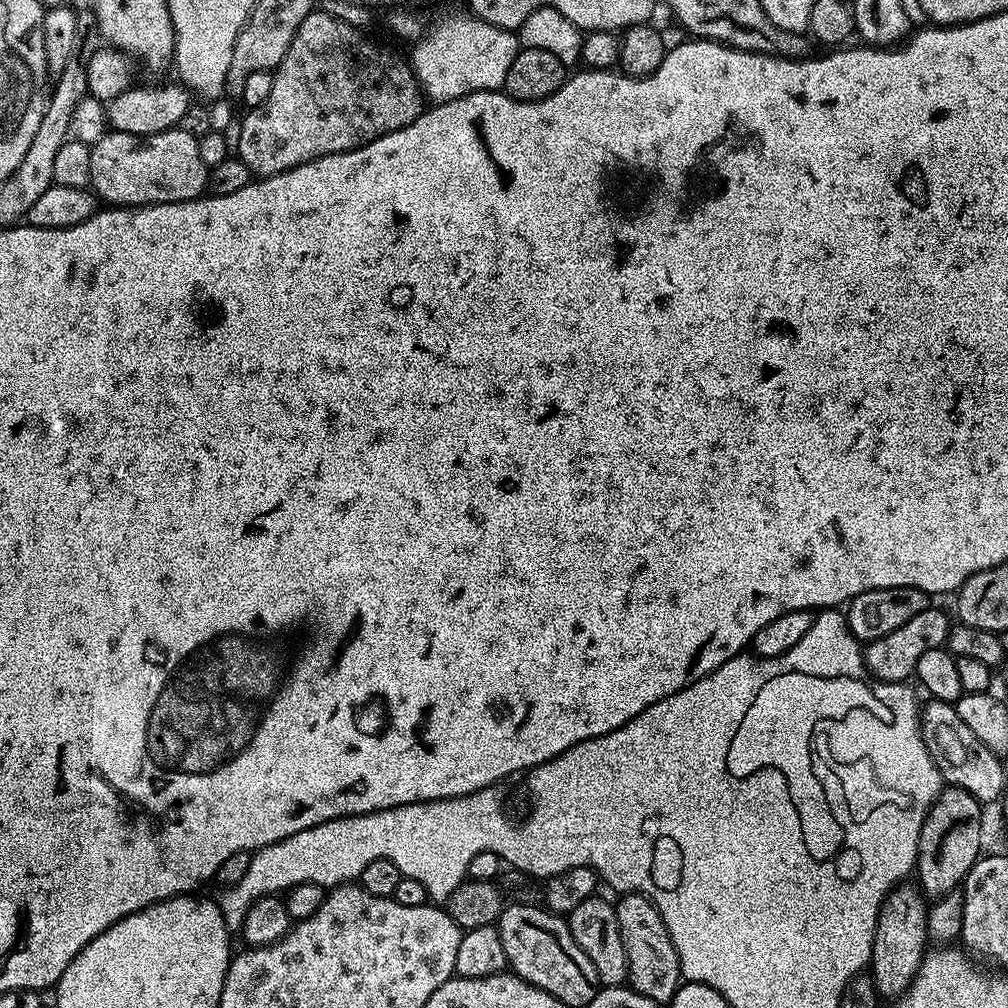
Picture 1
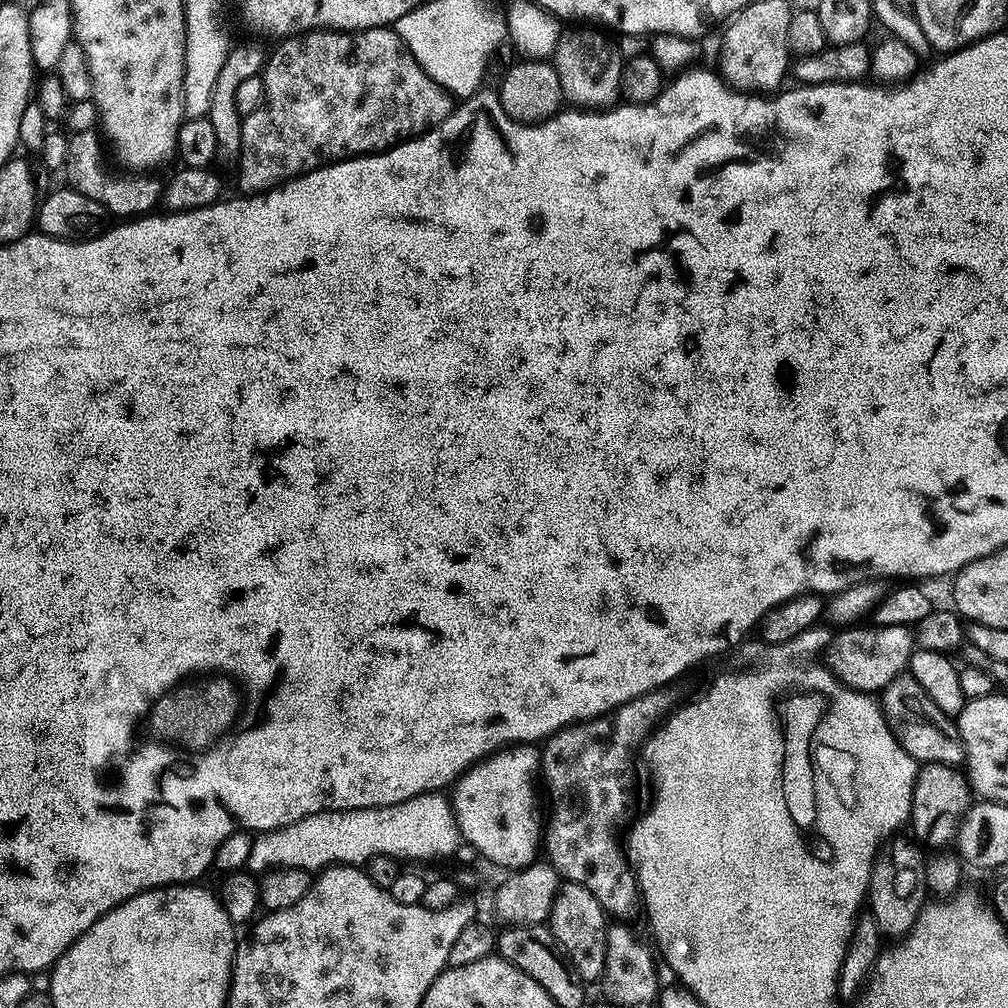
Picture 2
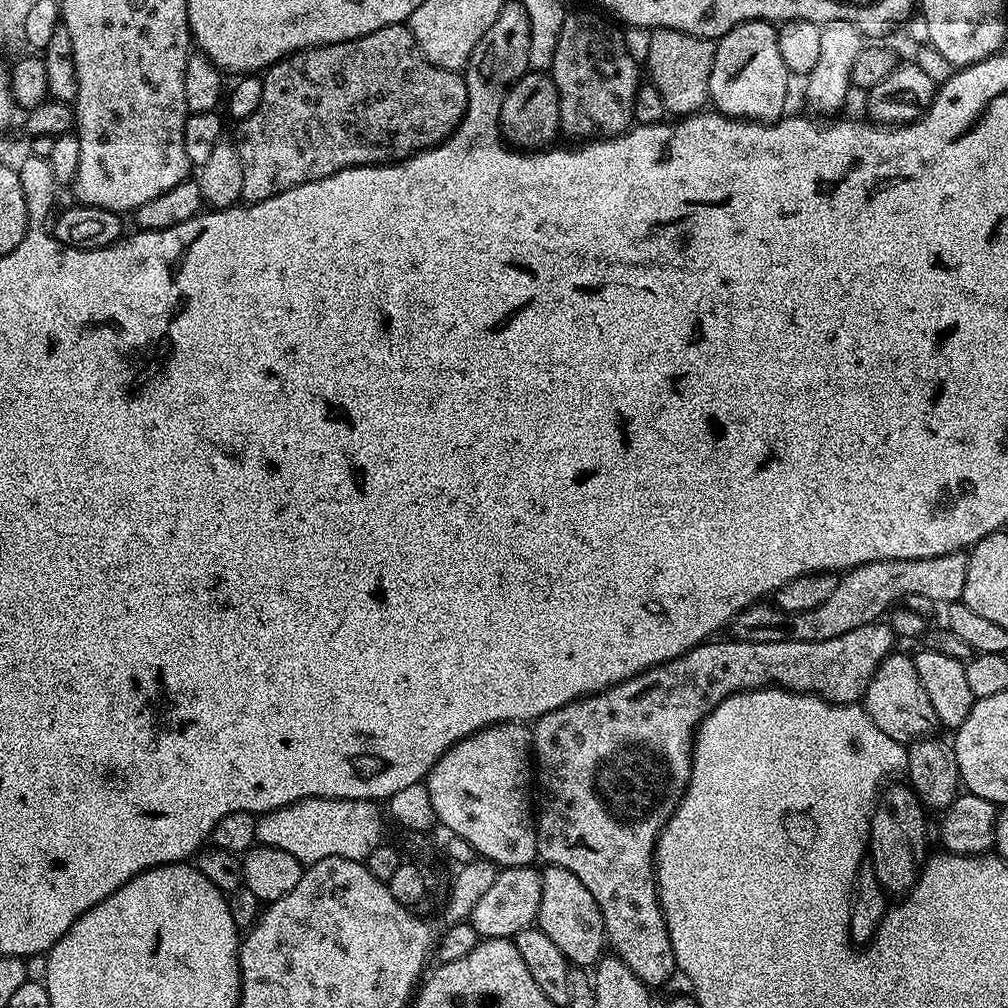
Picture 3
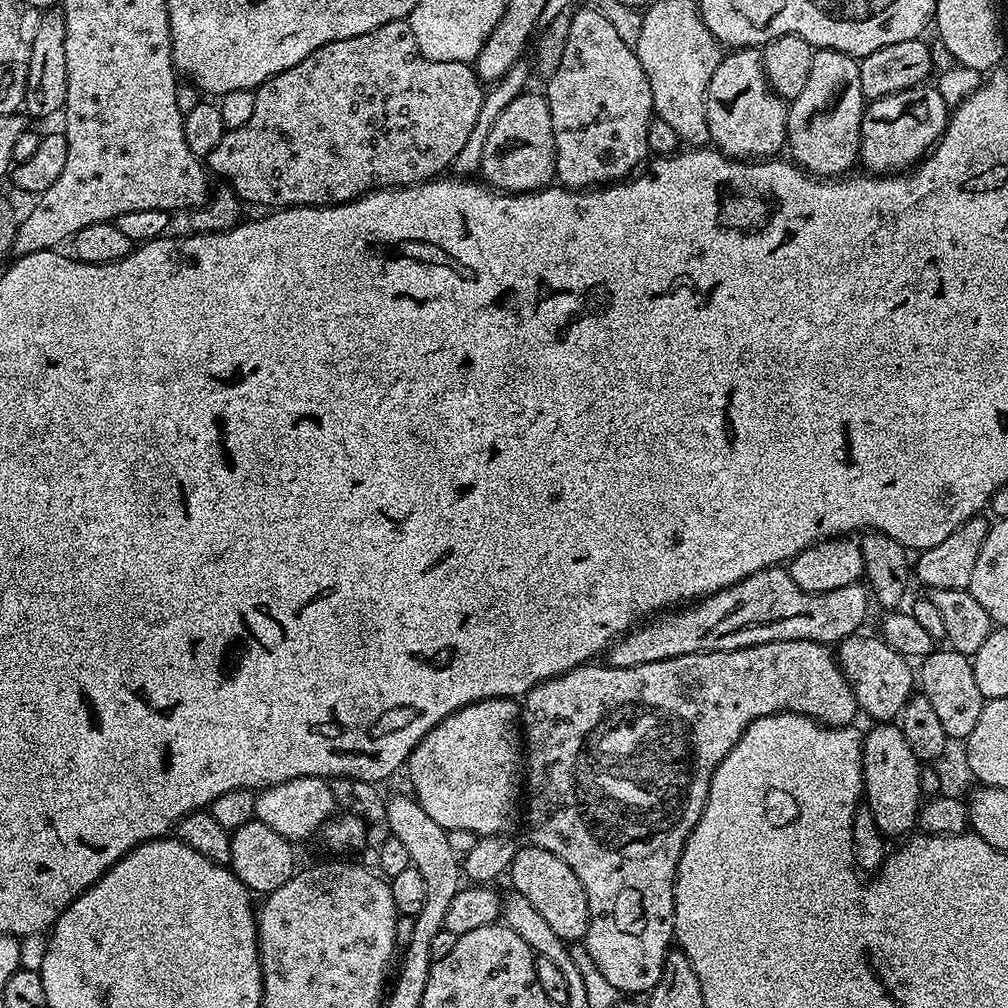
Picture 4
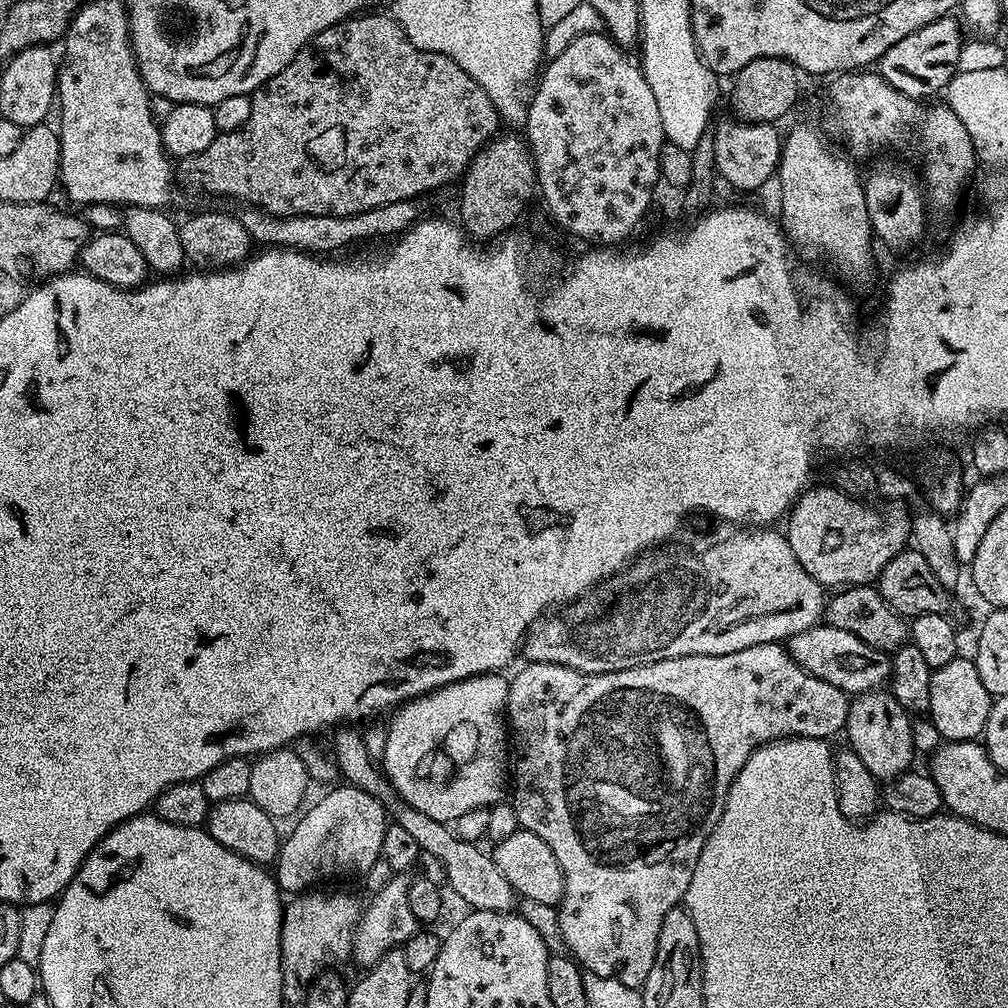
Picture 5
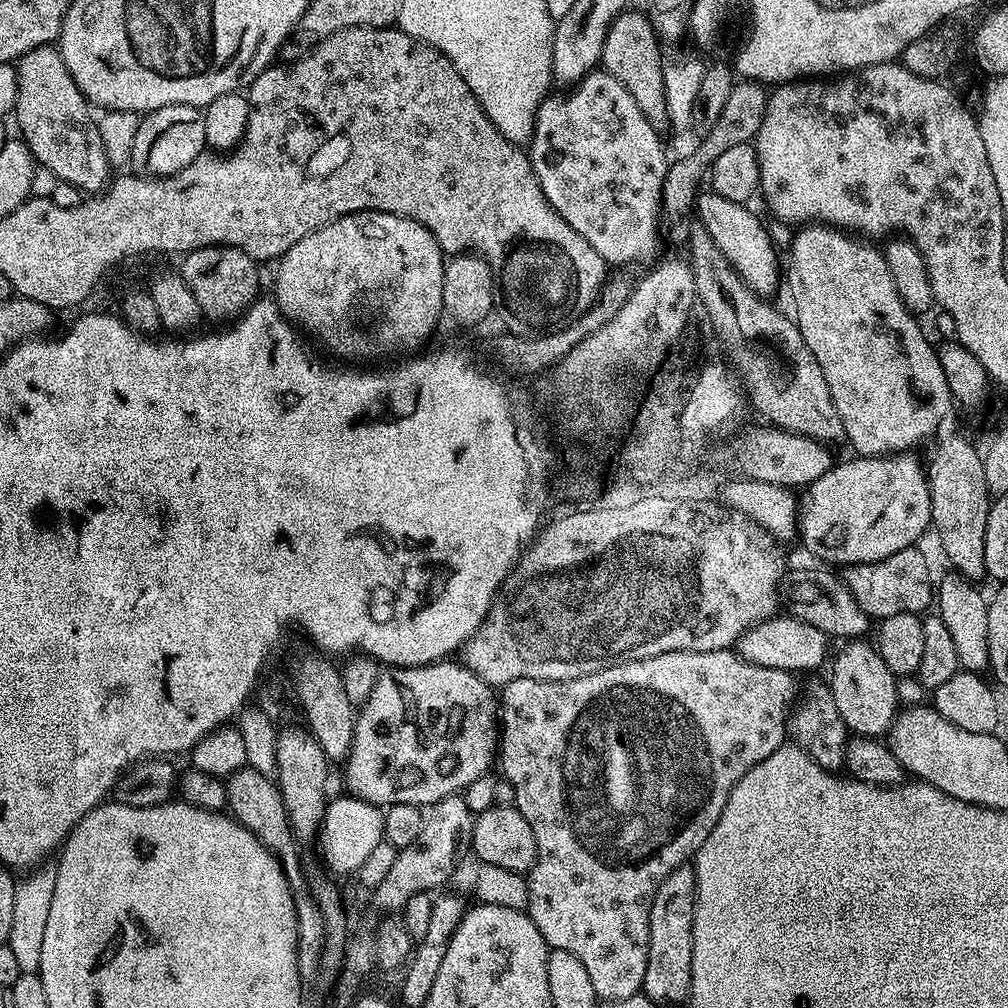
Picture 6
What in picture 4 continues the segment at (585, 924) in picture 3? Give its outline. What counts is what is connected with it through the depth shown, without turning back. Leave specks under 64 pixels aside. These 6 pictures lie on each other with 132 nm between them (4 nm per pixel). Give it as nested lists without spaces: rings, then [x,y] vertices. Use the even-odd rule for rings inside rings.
[[[535,846],[517,847],[516,857],[510,869],[514,892],[526,898],[551,927],[558,938],[565,942],[583,941],[586,930],[588,929],[588,919],[590,910],[588,909],[588,899],[586,890],[582,882],[578,882],[578,874],[562,862],[550,850],[542,850]]]

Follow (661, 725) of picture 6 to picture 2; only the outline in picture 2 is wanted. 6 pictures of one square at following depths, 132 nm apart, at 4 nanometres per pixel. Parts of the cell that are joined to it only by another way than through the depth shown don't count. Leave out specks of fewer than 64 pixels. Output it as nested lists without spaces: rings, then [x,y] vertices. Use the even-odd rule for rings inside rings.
[[[848,626],[835,633],[826,649],[826,664],[836,679],[846,686],[857,688],[859,692],[876,694],[907,669],[908,659],[918,644],[917,637],[909,626],[860,627]],[[625,706],[615,713],[614,719],[616,719],[616,725],[611,724],[611,719],[601,718],[599,720],[590,720],[583,724],[572,724],[569,728],[564,728],[561,732],[556,732],[555,735],[549,737],[547,742],[542,748],[542,776],[543,779],[548,779],[548,784],[553,788],[554,791],[560,795],[560,817],[556,820],[556,825],[552,829],[547,829],[546,832],[546,850],[548,848],[550,852],[550,863],[557,872],[560,873],[561,877],[565,881],[571,882],[573,884],[581,884],[586,890],[590,890],[590,894],[594,894],[594,898],[598,898],[598,902],[604,907],[604,911],[611,914],[616,918],[624,918],[628,911],[631,910],[635,904],[638,904],[638,889],[636,887],[636,873],[632,871],[631,864],[628,863],[627,855],[622,851],[622,844],[616,841],[616,832],[612,827],[616,824],[616,819],[624,812],[624,784],[622,778],[624,776],[624,771],[628,768],[628,747],[636,740],[636,732],[643,733],[645,731],[644,724],[639,720],[638,717],[632,716],[633,709],[631,707]],[[572,795],[580,796],[580,812],[575,812],[572,809]]]

